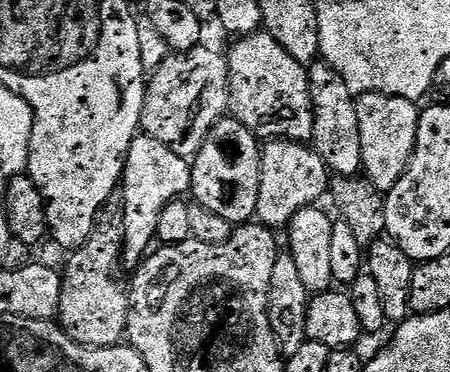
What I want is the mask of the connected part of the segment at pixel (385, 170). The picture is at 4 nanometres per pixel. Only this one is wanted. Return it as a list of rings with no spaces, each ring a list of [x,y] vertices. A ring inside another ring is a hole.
[[[369,91],[360,94],[357,99],[359,105],[359,120],[361,121],[361,145],[363,146],[363,166],[366,176],[376,188],[395,187],[399,183],[399,178],[403,175],[403,170],[411,163],[411,158],[416,158],[419,147],[419,118],[421,107],[416,100],[406,99],[400,95],[386,95],[384,91]]]

